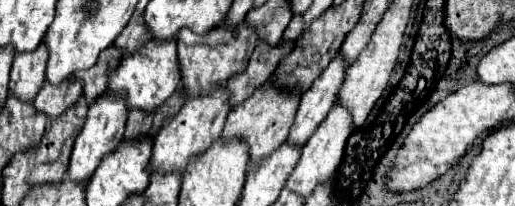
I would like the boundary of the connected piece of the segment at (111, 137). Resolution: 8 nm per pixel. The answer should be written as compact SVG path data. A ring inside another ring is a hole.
M105 92L103 96L99 96L89 106L85 126L81 128L81 132L75 140L69 170L67 170L67 178L71 182L77 182L77 184L87 184L89 182L89 178L93 176L93 172L101 164L101 160L121 144L125 122L127 122L127 106L123 106L123 102L119 98L115 98L111 92Z

